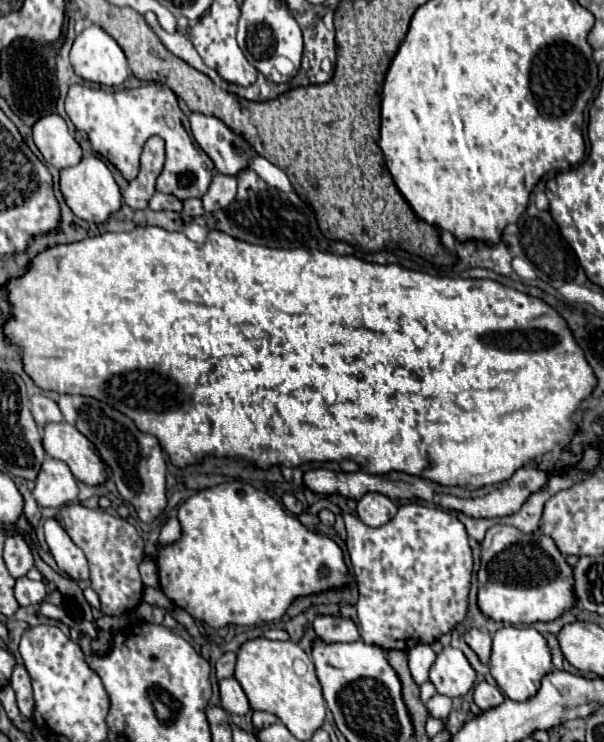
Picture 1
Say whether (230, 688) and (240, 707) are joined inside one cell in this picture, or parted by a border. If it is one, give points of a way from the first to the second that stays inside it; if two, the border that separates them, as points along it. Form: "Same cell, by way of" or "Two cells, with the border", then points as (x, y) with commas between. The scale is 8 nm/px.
Same cell, by way of (236, 708)

